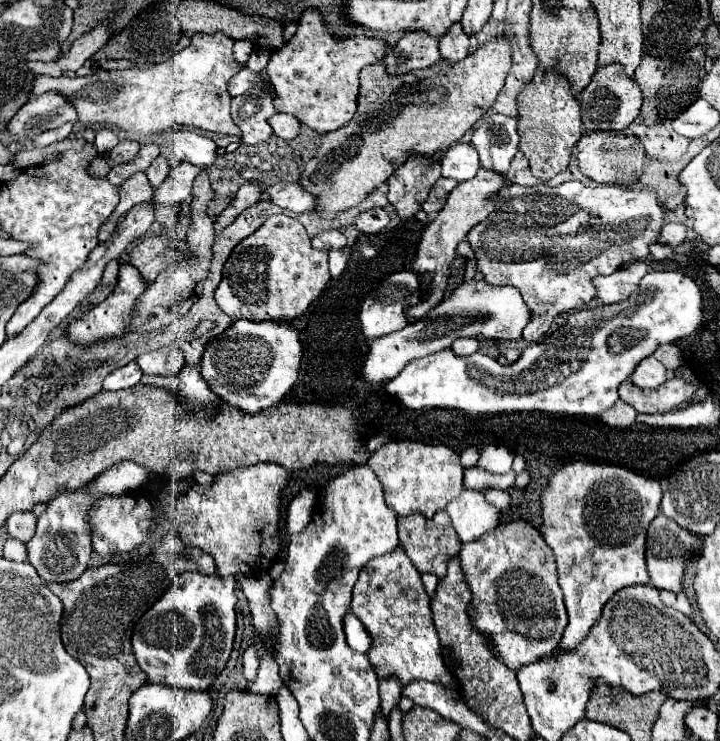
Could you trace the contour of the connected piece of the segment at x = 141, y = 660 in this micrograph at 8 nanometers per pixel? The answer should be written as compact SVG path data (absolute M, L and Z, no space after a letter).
M185 572L175 578L171 588L157 600L137 622L131 638L133 654L139 668L147 674L153 684L169 684L173 688L183 688L185 692L207 690L215 676L227 666L233 636L235 636L235 576L207 576L199 572Z

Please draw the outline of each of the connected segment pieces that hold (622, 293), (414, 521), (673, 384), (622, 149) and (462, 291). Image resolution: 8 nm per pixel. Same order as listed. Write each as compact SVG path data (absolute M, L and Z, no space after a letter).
M631 262L627 268L617 270L611 276L595 276L595 298L599 304L619 304L639 290L639 282L645 276L647 266L643 262Z
M445 510L437 512L437 522L425 520L425 516L397 516L397 526L399 526L399 542L405 548L407 556L411 558L413 566L419 572L431 572L437 578L443 578L447 572L447 562L453 554L459 552L461 542L455 534L455 528L451 526L451 520Z
M671 378L665 384L661 384L659 388L641 390L635 384L631 384L629 380L625 380L619 386L619 396L627 404L631 404L637 412L653 414L653 412L669 412L675 406L689 402L699 386L701 386L699 380L685 382L685 380Z
M589 132L583 134L581 140L575 144L575 156L579 162L579 170L593 178L599 184L615 184L615 186L629 186L633 184L643 170L643 142L625 132Z
M463 280L455 292L433 308L425 318L413 320L403 330L371 340L369 354L363 366L365 380L381 384L397 376L403 366L413 358L423 358L433 352L449 348L455 338L493 338L493 340L521 340L523 330L529 324L529 306L513 286L485 284L485 280Z

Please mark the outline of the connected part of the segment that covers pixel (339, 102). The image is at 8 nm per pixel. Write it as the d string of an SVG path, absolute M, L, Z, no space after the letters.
M305 8L295 36L277 52L273 52L265 72L275 86L275 106L277 112L293 114L301 124L307 124L309 128L325 134L341 128L347 124L357 110L357 92L359 92L359 72L373 62L381 62L381 56L391 48L385 40L379 38L367 38L367 36L347 36L347 38L335 38L329 34L325 20L321 20L321 12L317 8Z

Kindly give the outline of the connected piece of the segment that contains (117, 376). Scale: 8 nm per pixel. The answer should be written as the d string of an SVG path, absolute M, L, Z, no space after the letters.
M137 360L113 370L111 374L105 376L103 380L103 390L125 390L125 388L133 388L135 384L139 384L143 372L137 364Z

